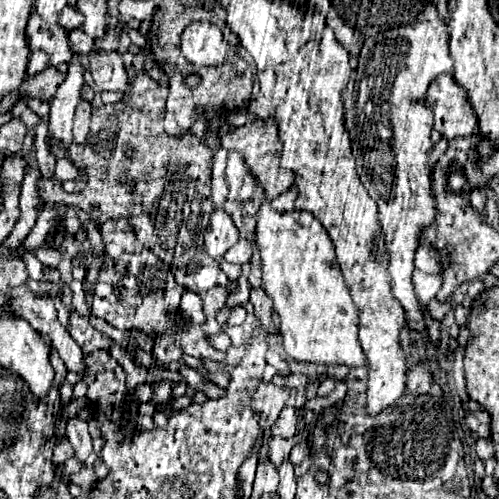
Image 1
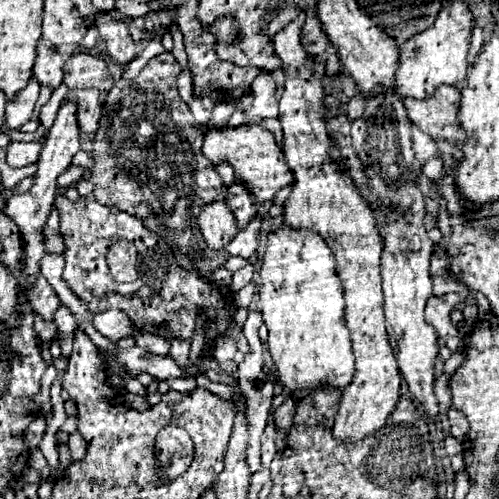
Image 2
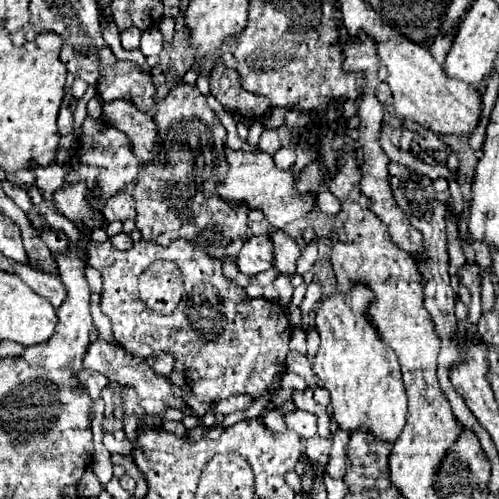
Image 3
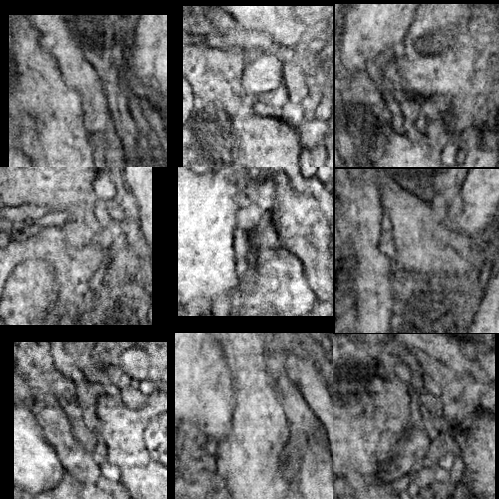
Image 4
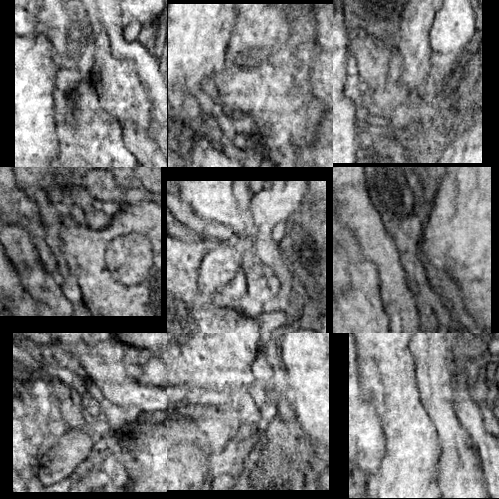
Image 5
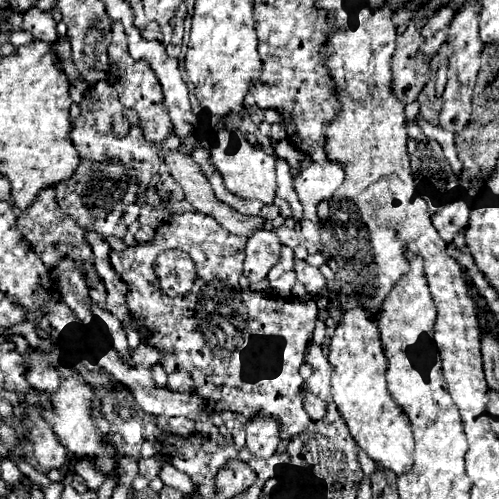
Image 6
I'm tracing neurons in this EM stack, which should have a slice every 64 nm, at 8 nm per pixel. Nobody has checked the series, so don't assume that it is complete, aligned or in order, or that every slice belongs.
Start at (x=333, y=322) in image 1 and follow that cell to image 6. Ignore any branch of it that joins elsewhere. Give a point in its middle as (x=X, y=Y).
(x=359, y=363)

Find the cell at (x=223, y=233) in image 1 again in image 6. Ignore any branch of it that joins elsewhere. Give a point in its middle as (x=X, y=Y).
(x=262, y=251)

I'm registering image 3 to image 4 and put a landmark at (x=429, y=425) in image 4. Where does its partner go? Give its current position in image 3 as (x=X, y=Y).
(x=111, y=448)

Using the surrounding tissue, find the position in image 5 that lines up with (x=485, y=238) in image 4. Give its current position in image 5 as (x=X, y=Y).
(x=450, y=84)

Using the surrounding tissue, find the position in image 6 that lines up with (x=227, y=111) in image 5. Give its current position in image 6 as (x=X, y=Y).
(x=259, y=102)

